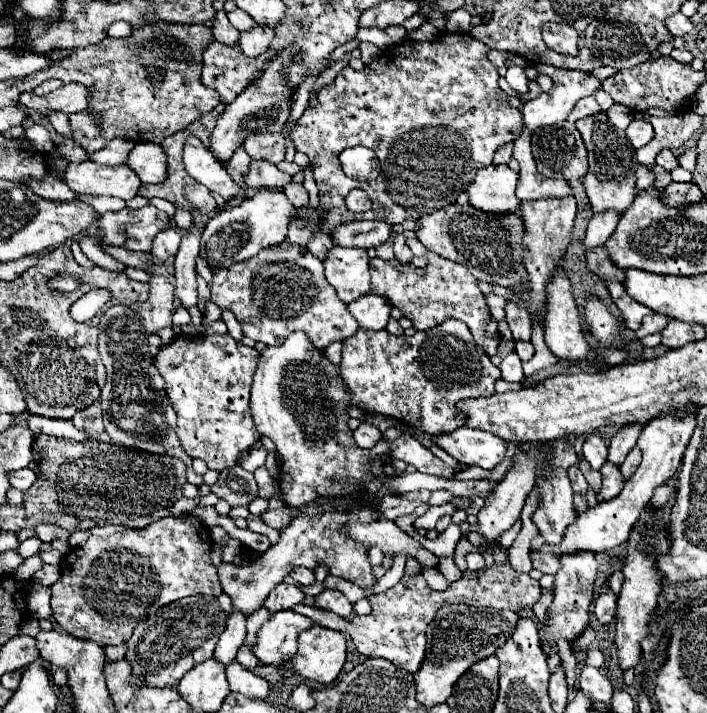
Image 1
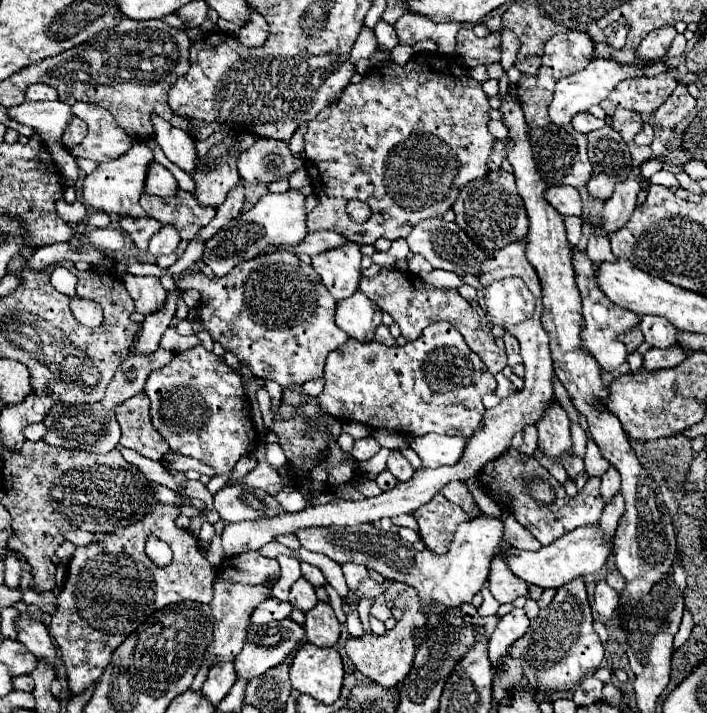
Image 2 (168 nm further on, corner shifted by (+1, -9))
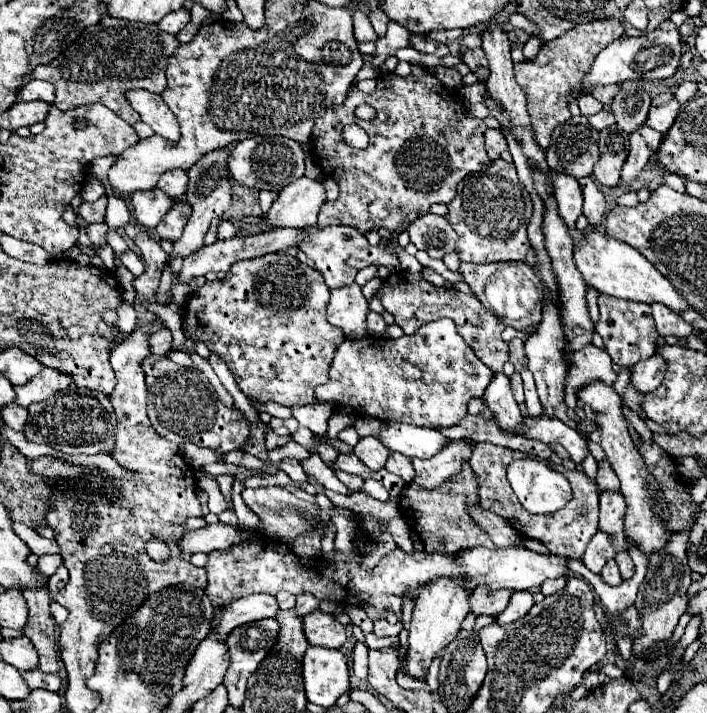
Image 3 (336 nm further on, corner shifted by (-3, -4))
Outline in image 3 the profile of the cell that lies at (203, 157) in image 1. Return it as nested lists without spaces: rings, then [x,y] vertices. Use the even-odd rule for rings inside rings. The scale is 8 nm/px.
[[[135,89],[135,91],[127,91],[127,99],[131,107],[141,115],[141,121],[147,123],[157,135],[165,137],[167,141],[179,141],[181,137],[179,121],[175,119],[167,103],[161,99],[161,95]]]

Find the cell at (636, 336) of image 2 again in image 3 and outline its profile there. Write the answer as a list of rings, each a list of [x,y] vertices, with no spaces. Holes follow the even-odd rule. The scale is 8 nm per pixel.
[[[599,295],[599,311],[601,311],[601,319],[595,325],[595,329],[603,337],[605,349],[609,351],[611,359],[617,365],[631,367],[637,361],[643,361],[655,353],[655,341],[659,335],[651,317],[651,307],[647,303],[633,303],[633,301]]]

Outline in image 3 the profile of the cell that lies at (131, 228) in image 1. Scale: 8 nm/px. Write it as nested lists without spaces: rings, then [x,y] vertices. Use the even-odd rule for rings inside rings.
[[[153,189],[147,193],[135,193],[135,197],[131,197],[131,207],[135,213],[137,225],[147,229],[155,229],[157,223],[163,219],[163,215],[171,209],[171,205],[173,205],[171,197],[167,197],[159,189]]]

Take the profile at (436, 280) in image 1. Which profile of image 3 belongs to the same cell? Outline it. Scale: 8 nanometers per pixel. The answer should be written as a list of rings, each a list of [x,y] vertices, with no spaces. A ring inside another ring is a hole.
[[[395,271],[383,281],[383,287],[377,291],[377,297],[385,311],[389,311],[395,317],[395,323],[407,335],[413,335],[421,325],[437,321],[441,317],[453,319],[457,331],[461,333],[465,343],[475,351],[475,355],[485,365],[489,365],[493,373],[503,371],[503,363],[509,359],[509,347],[501,339],[501,331],[505,329],[505,325],[493,313],[489,313],[475,295],[465,295],[451,287],[435,287],[429,281],[425,281],[421,273],[413,275],[407,271]]]

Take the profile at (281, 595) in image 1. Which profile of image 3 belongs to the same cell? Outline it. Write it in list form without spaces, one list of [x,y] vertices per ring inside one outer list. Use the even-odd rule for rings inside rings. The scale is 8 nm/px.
[[[265,593],[249,595],[249,597],[243,597],[225,605],[223,613],[219,617],[213,617],[211,629],[215,629],[219,637],[225,637],[235,627],[251,623],[251,621],[275,617],[277,611],[279,611],[279,603],[273,595],[265,595]]]

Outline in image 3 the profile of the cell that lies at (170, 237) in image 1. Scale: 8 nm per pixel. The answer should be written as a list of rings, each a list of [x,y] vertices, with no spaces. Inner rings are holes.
[[[187,201],[175,203],[171,207],[171,211],[163,217],[163,221],[155,227],[155,235],[159,239],[169,239],[169,241],[177,241],[187,225],[187,219],[191,215],[191,207]]]

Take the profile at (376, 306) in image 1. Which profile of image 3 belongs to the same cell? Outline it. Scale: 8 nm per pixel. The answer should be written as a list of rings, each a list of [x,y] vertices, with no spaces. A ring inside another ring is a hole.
[[[357,283],[331,291],[331,301],[327,305],[327,321],[335,327],[341,327],[347,339],[367,337],[367,315],[369,301],[363,297]]]

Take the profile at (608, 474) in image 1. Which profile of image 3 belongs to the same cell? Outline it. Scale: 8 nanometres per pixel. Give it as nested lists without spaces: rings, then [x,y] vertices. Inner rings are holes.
[[[477,443],[475,451],[469,459],[469,465],[477,475],[479,503],[485,509],[507,519],[511,523],[511,527],[515,527],[519,533],[545,543],[545,547],[551,553],[565,555],[571,559],[581,559],[589,539],[599,529],[599,489],[597,489],[595,481],[591,477],[587,477],[583,471],[565,471],[563,465],[555,465],[555,469],[563,471],[563,475],[569,479],[571,489],[573,489],[573,497],[563,509],[559,509],[551,515],[533,515],[519,503],[519,499],[515,497],[515,493],[511,491],[511,485],[507,481],[507,465],[511,463],[512,459],[525,457],[524,453],[507,449],[507,447],[499,447],[493,443]]]

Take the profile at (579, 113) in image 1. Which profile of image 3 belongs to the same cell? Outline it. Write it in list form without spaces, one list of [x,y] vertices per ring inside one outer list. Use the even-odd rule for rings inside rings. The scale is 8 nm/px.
[[[599,111],[599,113],[595,113],[595,115],[589,115],[587,119],[589,119],[591,127],[595,127],[595,129],[605,129],[605,127],[609,127],[609,125],[615,123],[611,111]]]

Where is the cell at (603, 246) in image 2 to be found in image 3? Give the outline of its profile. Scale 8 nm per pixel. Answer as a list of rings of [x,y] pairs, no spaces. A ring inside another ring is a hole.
[[[593,177],[579,179],[579,185],[583,189],[583,199],[585,199],[583,215],[587,217],[591,227],[597,227],[603,223],[603,217],[605,217],[605,197],[599,191],[599,187],[595,185]]]

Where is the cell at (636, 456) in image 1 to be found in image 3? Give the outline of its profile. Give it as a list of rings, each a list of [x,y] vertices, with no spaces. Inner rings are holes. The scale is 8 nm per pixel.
[[[597,531],[585,549],[583,563],[593,573],[599,573],[609,559],[615,559],[615,555],[617,555],[617,551],[615,551],[615,543],[611,541],[611,535]]]

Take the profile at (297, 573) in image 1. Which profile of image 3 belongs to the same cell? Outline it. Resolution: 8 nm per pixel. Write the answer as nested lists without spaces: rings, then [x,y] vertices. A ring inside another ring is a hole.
[[[301,593],[301,595],[297,595],[295,611],[297,611],[301,617],[305,617],[305,615],[311,613],[311,611],[315,611],[317,607],[319,607],[319,599],[315,599],[311,593]]]

